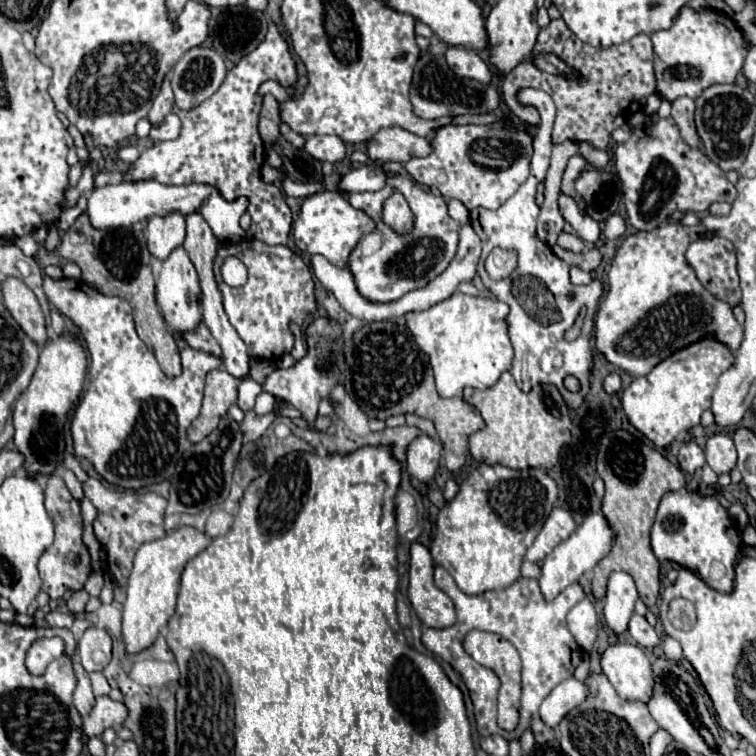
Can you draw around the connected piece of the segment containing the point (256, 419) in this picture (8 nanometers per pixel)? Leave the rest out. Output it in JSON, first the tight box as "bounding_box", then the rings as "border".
{"bounding_box":[240,410,276,442],"border":[[[248,410],[246,416],[244,416],[244,420],[240,422],[240,430],[244,434],[244,442],[252,442],[252,440],[260,438],[274,420],[276,420],[274,412],[258,416],[254,410]]]}

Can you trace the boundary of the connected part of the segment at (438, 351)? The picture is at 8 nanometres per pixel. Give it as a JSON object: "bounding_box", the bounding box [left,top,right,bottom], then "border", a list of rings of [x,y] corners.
{"bounding_box":[406,292,512,398],"border":[[[462,292],[452,294],[450,298],[434,304],[424,312],[406,314],[406,326],[414,334],[416,344],[430,356],[436,388],[442,398],[458,396],[466,386],[486,390],[498,382],[502,372],[512,368],[512,344],[508,338],[506,316],[508,316],[508,306],[504,302],[494,298],[482,298],[482,296],[466,296]]]}

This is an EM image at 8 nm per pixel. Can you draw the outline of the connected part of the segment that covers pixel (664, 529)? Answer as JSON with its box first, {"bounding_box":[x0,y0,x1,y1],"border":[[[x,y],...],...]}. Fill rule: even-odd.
{"bounding_box":[652,492,740,592],"border":[[[668,492],[658,508],[652,526],[652,550],[660,563],[676,562],[696,572],[710,588],[730,592],[734,582],[734,562],[740,550],[740,534],[728,512],[714,496]]]}

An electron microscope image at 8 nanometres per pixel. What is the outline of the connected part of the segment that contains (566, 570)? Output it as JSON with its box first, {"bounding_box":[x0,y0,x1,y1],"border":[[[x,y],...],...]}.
{"bounding_box":[538,512,614,600],"border":[[[602,512],[588,514],[584,518],[584,522],[564,542],[560,542],[560,546],[556,546],[556,550],[552,550],[552,554],[548,554],[548,558],[544,560],[542,576],[538,580],[544,598],[554,600],[568,584],[578,582],[578,578],[582,574],[590,572],[600,562],[600,558],[604,558],[610,552],[612,540],[614,540],[614,532],[612,532],[608,520],[604,518],[604,514]]]}

